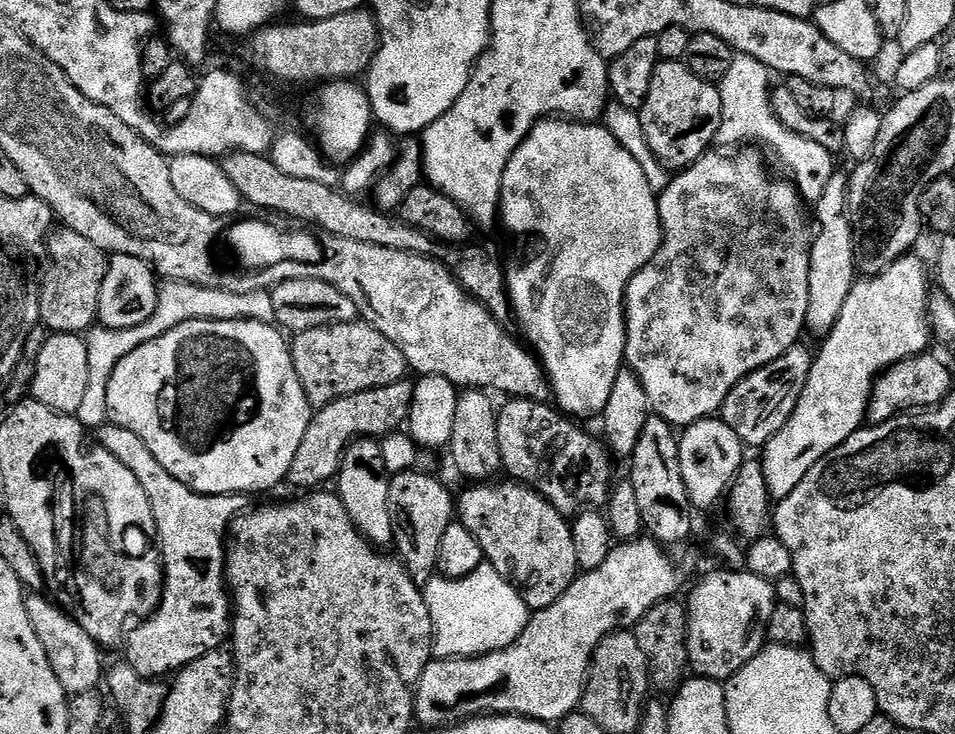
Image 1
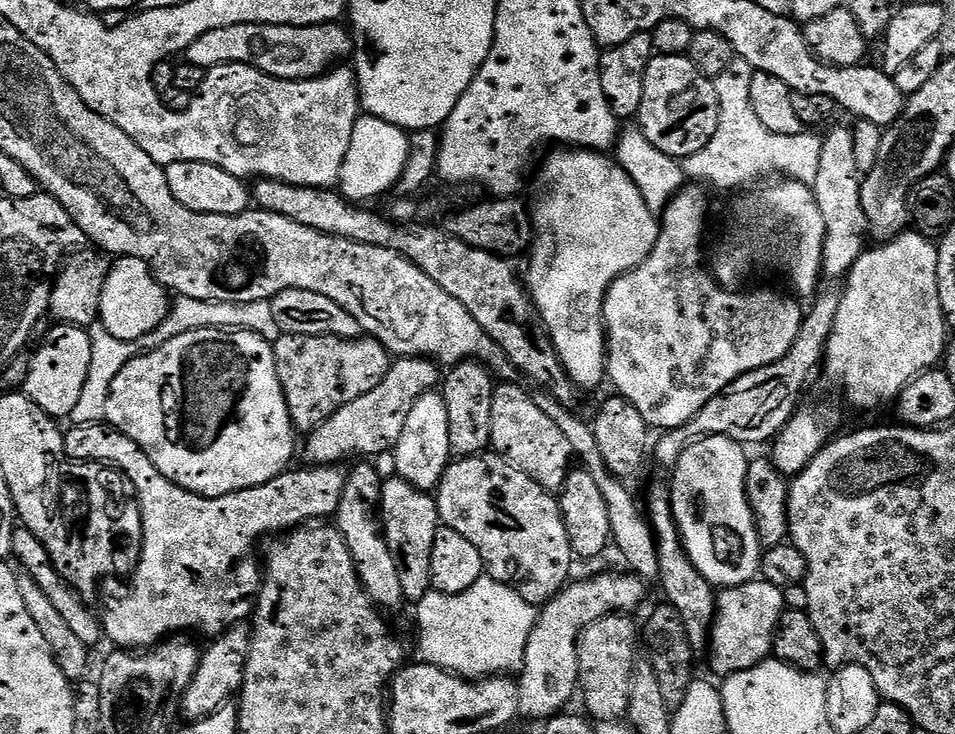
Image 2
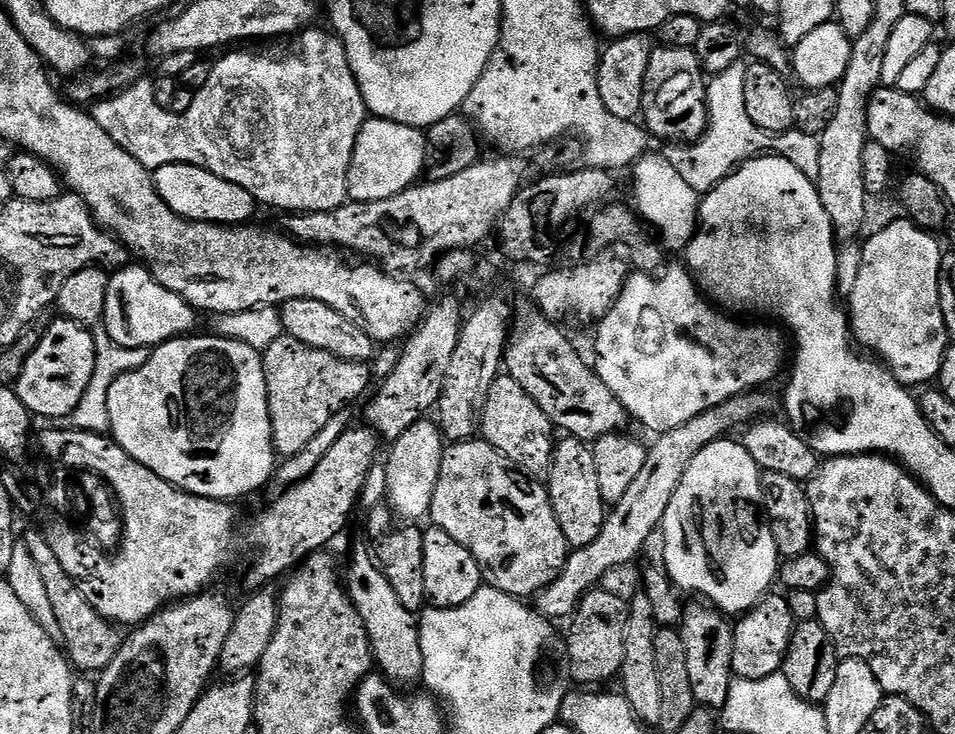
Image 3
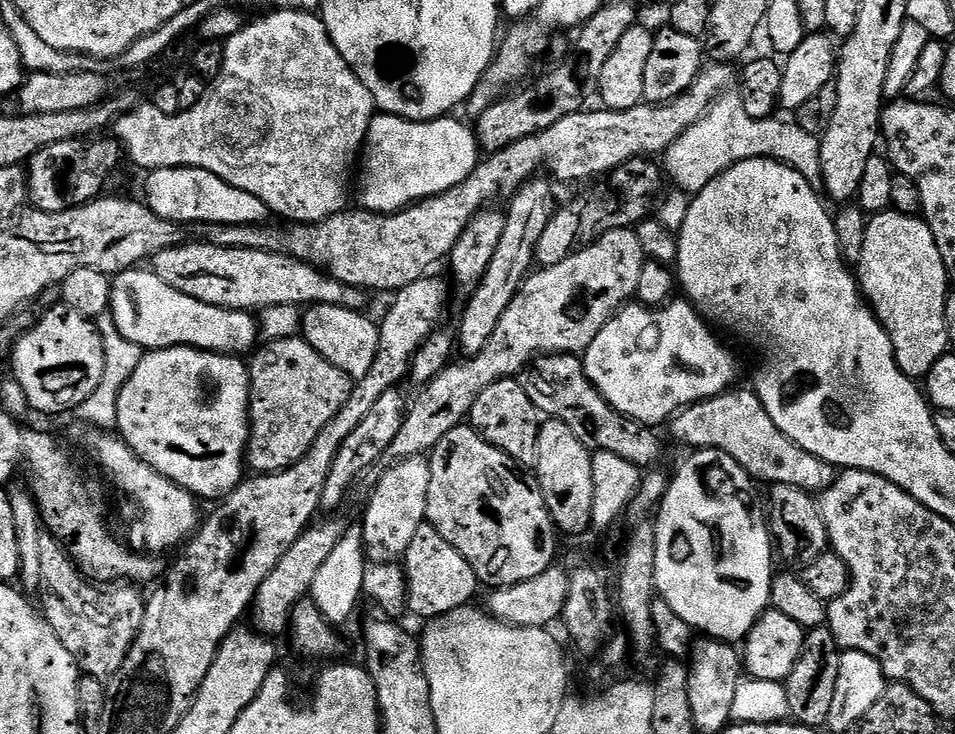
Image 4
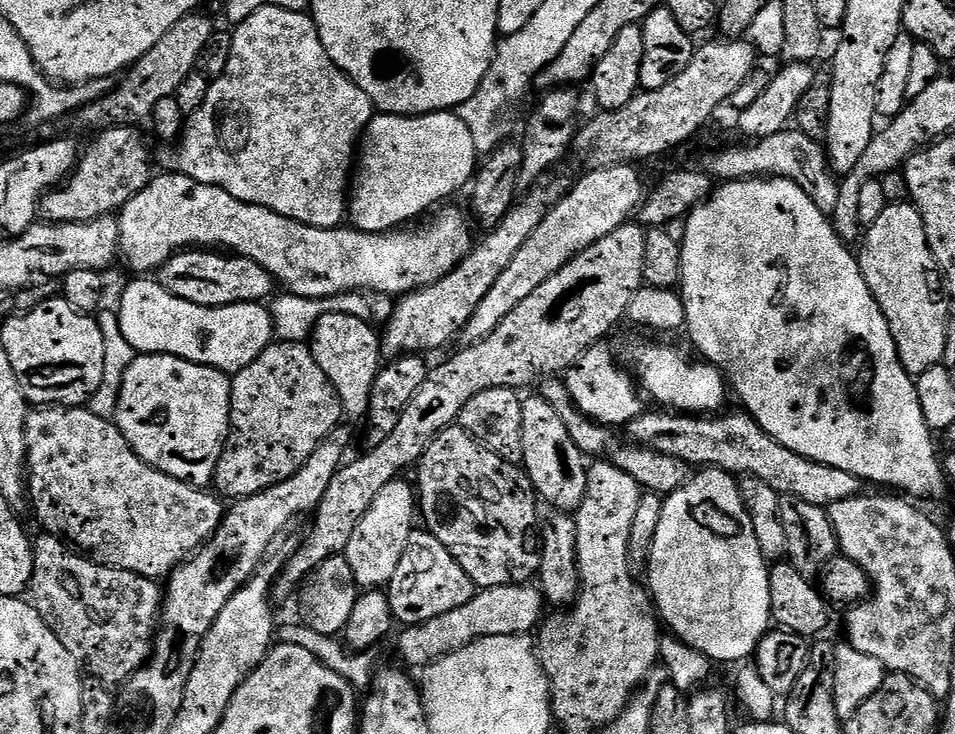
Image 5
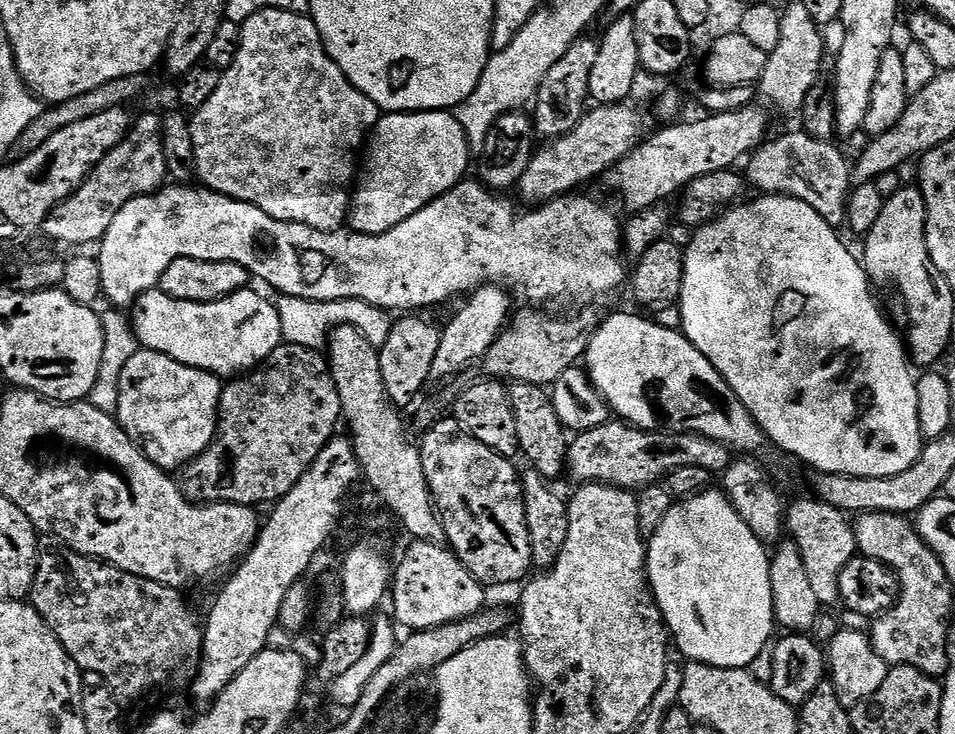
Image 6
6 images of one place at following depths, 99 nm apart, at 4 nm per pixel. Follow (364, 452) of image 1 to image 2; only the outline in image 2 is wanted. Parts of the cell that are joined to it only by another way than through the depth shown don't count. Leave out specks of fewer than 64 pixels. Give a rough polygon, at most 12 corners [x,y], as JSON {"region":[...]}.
{"region":[[347,469],[334,526],[373,605],[405,607],[380,522],[382,477]]}

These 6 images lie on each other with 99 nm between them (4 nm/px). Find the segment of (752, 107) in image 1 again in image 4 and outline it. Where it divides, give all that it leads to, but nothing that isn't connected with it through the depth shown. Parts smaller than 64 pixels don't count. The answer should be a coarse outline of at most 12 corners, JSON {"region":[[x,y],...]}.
{"region":[[716,99],[662,156],[681,193],[743,160],[823,189],[820,137]]}

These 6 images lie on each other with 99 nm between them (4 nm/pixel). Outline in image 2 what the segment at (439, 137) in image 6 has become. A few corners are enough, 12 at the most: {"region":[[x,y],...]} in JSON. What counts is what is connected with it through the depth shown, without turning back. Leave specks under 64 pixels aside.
{"region":[[362,114],[338,191],[353,202],[391,193],[408,132]]}

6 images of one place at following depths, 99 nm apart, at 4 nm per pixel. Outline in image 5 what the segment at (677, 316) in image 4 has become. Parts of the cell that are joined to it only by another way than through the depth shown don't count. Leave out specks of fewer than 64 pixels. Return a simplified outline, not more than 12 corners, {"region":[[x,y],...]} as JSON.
{"region":[[595,344],[566,373],[572,403],[601,426],[645,411],[638,384]]}

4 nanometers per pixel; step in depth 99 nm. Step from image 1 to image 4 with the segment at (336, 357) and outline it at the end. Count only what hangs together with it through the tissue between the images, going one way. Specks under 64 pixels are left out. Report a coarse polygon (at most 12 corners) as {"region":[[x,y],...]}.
{"region":[[299,335],[248,370],[253,473],[294,466],[353,379]]}

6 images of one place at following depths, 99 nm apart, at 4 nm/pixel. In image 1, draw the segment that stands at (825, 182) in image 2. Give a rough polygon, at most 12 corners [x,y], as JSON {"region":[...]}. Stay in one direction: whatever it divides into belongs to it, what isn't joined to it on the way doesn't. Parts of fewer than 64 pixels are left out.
{"region":[[849,177],[814,206],[805,329],[834,330],[858,279]]}

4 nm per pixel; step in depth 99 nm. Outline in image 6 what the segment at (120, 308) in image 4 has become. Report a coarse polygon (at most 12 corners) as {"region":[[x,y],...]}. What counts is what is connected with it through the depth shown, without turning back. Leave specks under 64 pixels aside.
{"region":[[247,288],[206,304],[159,290],[130,309],[139,347],[224,380],[283,341]]}

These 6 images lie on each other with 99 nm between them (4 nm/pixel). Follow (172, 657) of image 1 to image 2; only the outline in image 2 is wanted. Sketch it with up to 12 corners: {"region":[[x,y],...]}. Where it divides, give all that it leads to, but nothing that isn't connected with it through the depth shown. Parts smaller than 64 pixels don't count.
{"region":[[113,424],[64,432],[140,504],[120,650],[215,638],[256,611],[267,532],[335,517],[347,471],[199,496]]}

